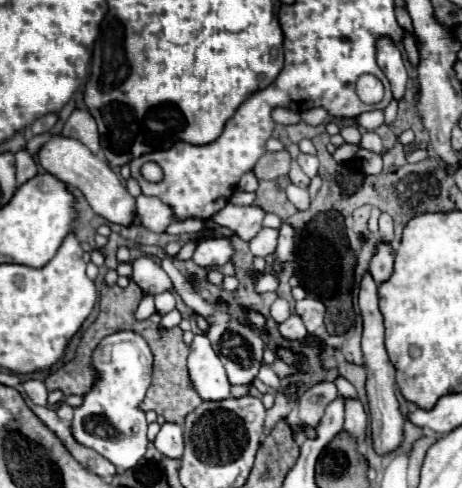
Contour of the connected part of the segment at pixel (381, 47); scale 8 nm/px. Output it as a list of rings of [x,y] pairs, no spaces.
[[[386,35],[380,37],[378,43],[376,43],[376,61],[378,61],[378,67],[384,71],[384,75],[386,75],[388,81],[390,81],[394,99],[402,99],[404,89],[406,89],[408,75],[406,75],[404,63],[402,63],[400,49],[398,49],[398,47],[394,45],[394,41],[392,41],[390,37],[386,37]]]

